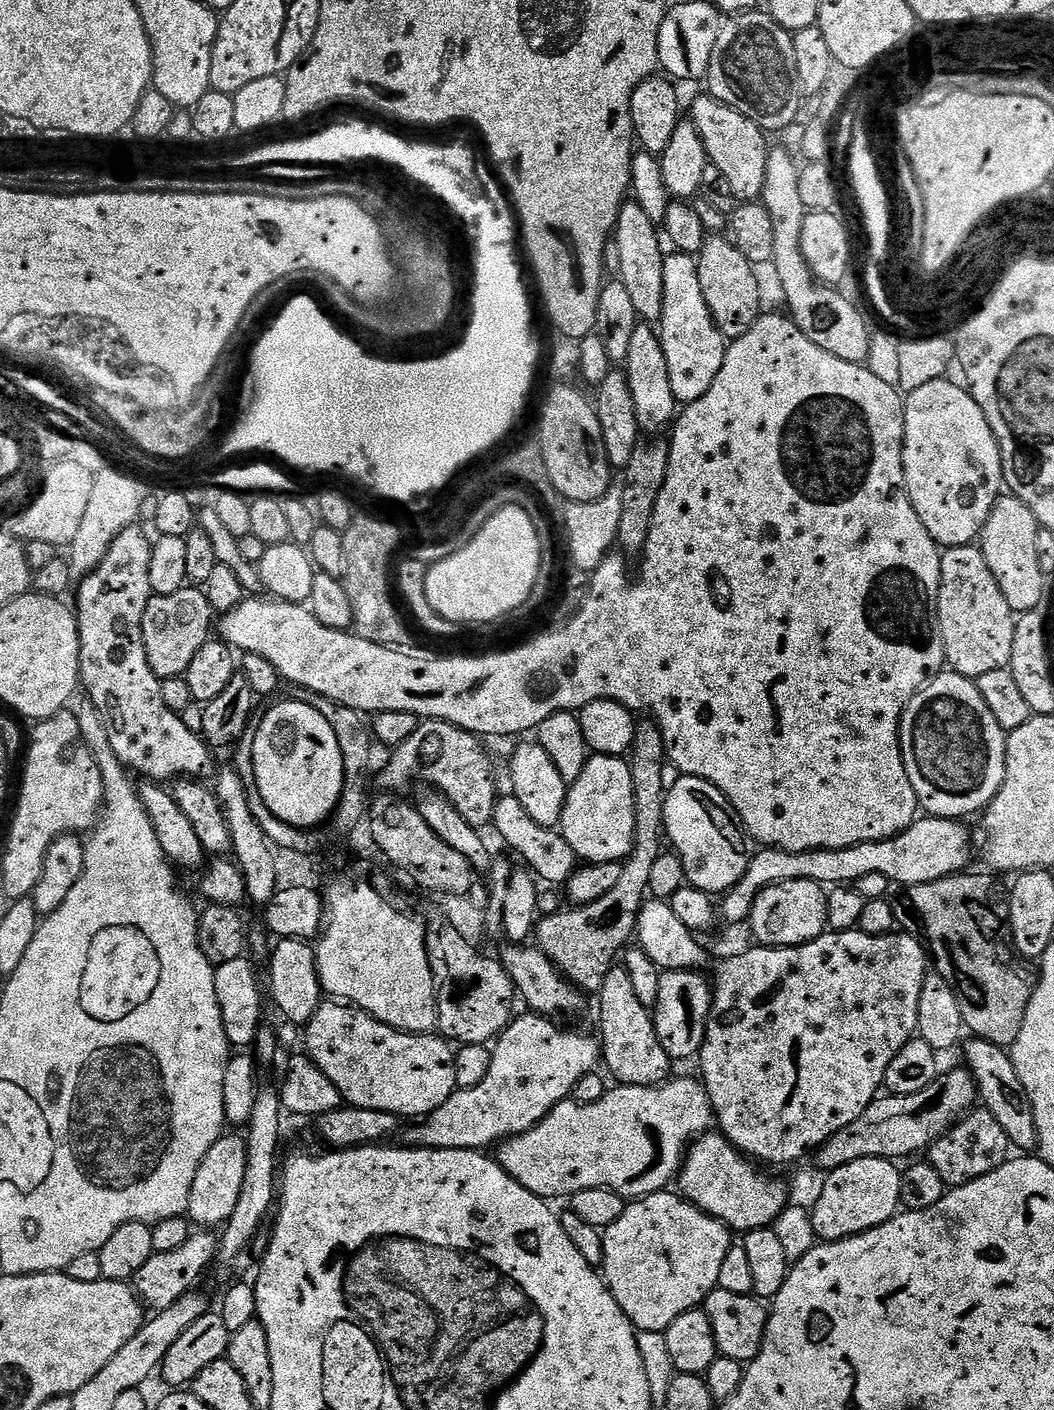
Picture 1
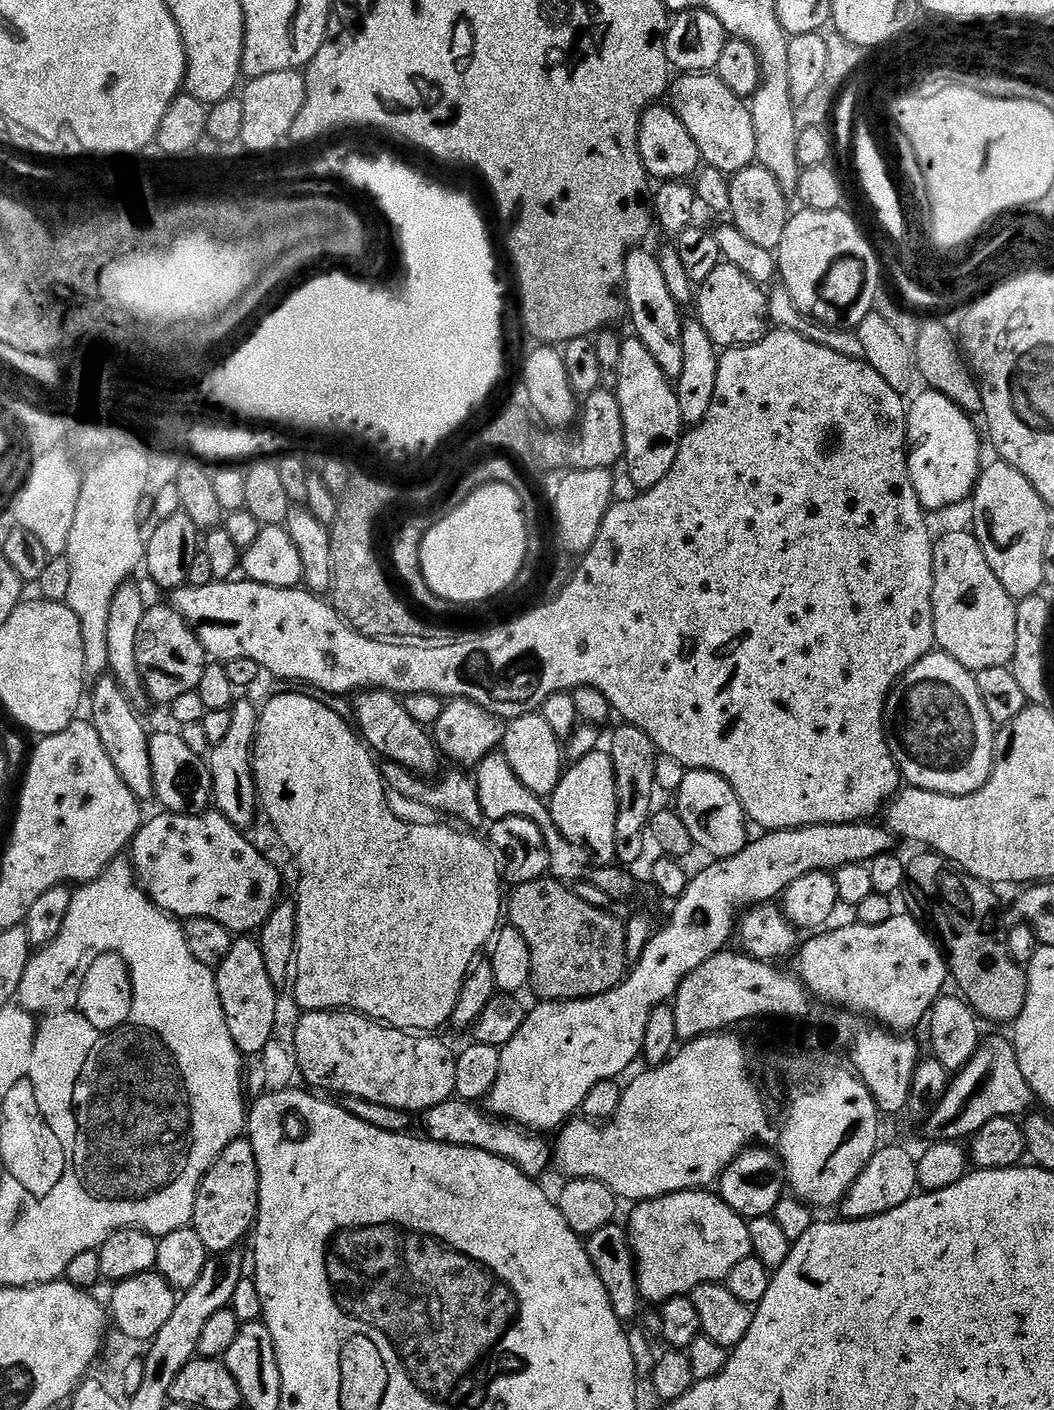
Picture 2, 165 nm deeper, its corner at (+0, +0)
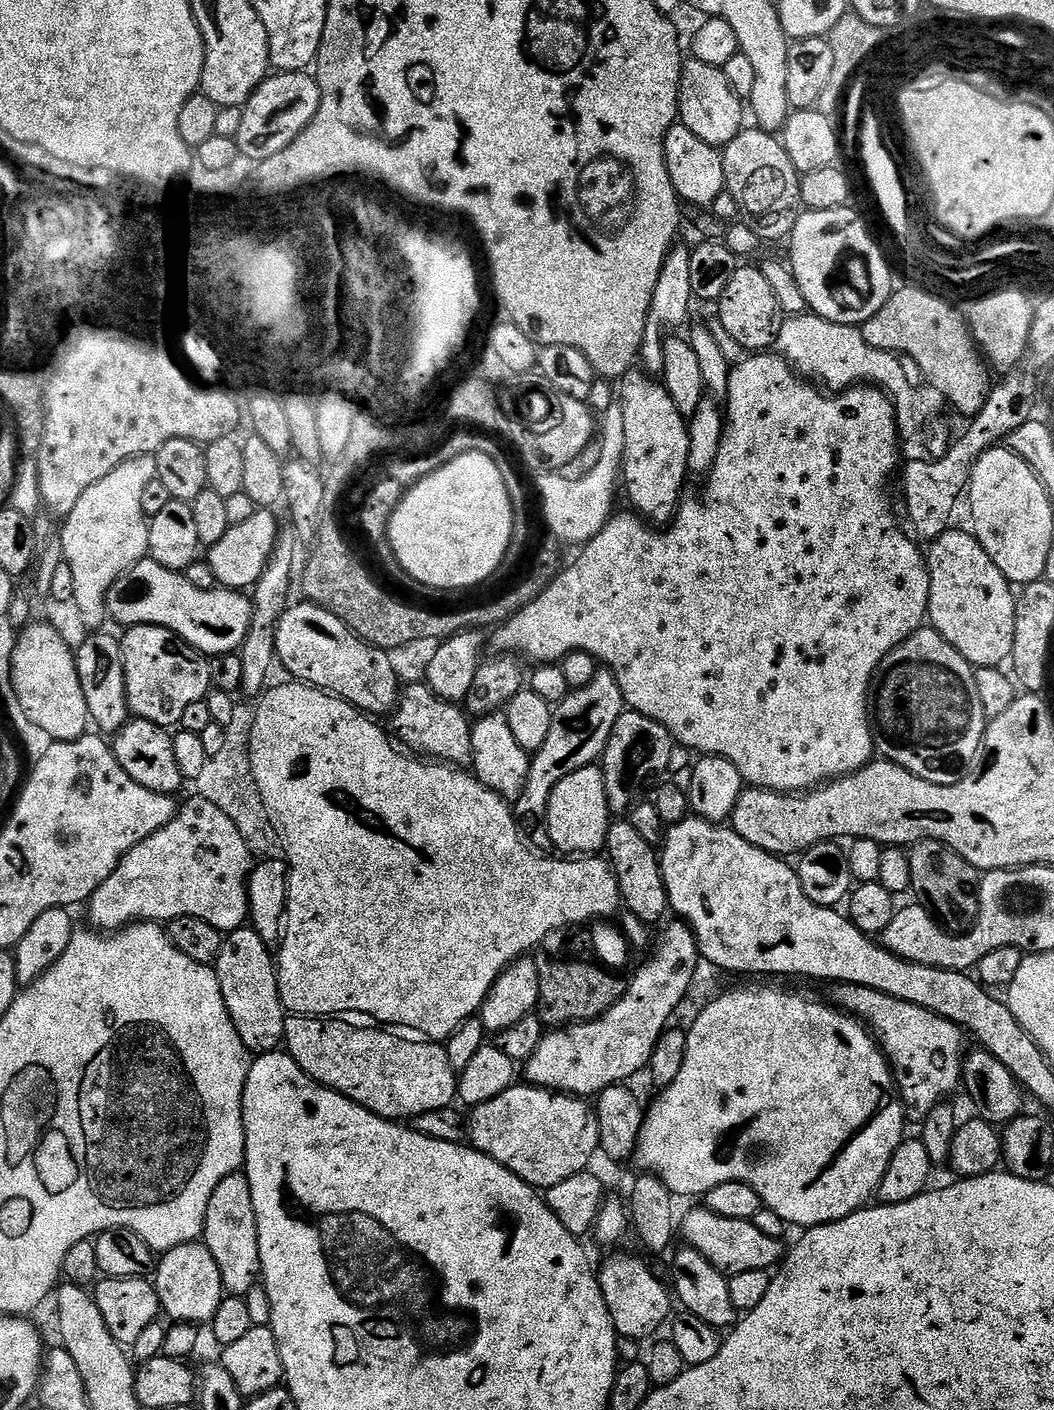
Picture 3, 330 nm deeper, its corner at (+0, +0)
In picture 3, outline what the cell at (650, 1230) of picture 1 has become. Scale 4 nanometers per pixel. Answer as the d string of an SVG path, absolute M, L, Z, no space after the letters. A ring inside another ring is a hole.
M703 1206L692 1208L685 1214L683 1243L687 1247L698 1249L714 1267L728 1276L742 1274L742 1270L775 1269L786 1252L781 1241L762 1234L751 1220L722 1218Z

